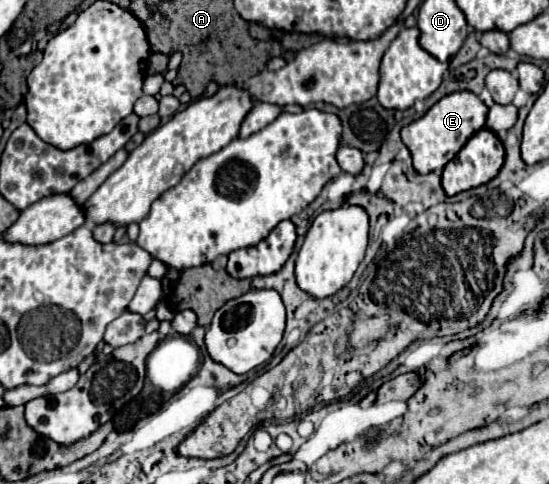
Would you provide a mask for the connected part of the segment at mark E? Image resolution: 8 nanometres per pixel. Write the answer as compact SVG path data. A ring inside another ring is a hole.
M453 92L435 102L425 116L411 122L401 130L401 138L413 156L413 166L419 174L441 172L449 160L457 156L457 152L465 146L465 142L485 126L489 108L483 100L473 92Z

